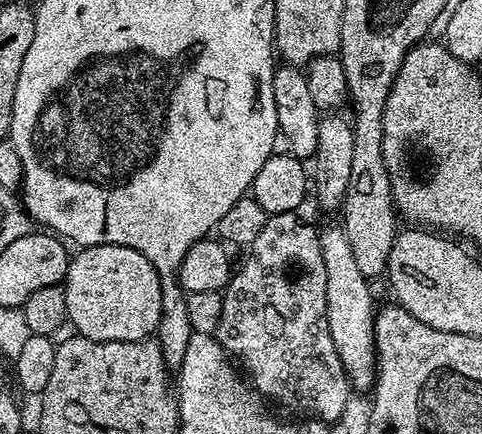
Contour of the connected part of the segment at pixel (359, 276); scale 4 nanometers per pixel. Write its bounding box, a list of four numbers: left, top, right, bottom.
[319,224,378,390]

